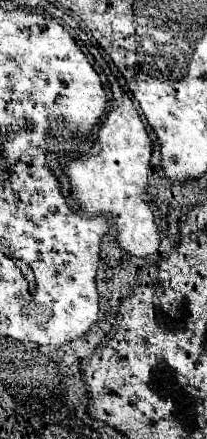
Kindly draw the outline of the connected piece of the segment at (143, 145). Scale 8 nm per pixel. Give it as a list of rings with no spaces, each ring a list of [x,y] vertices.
[[[80,28],[78,30],[80,41],[87,46],[87,50],[95,56],[97,64],[107,74],[113,98],[109,114],[97,134],[95,146],[85,156],[69,158],[69,162],[65,164],[65,174],[69,176],[71,194],[75,196],[77,204],[89,214],[113,214],[117,226],[117,240],[121,248],[125,248],[131,256],[143,258],[157,252],[159,246],[159,230],[153,220],[153,210],[151,204],[145,200],[153,140],[145,130],[145,124],[141,122],[129,94],[119,86],[117,78],[113,76],[107,60],[101,60],[99,50],[89,40],[89,36]]]

